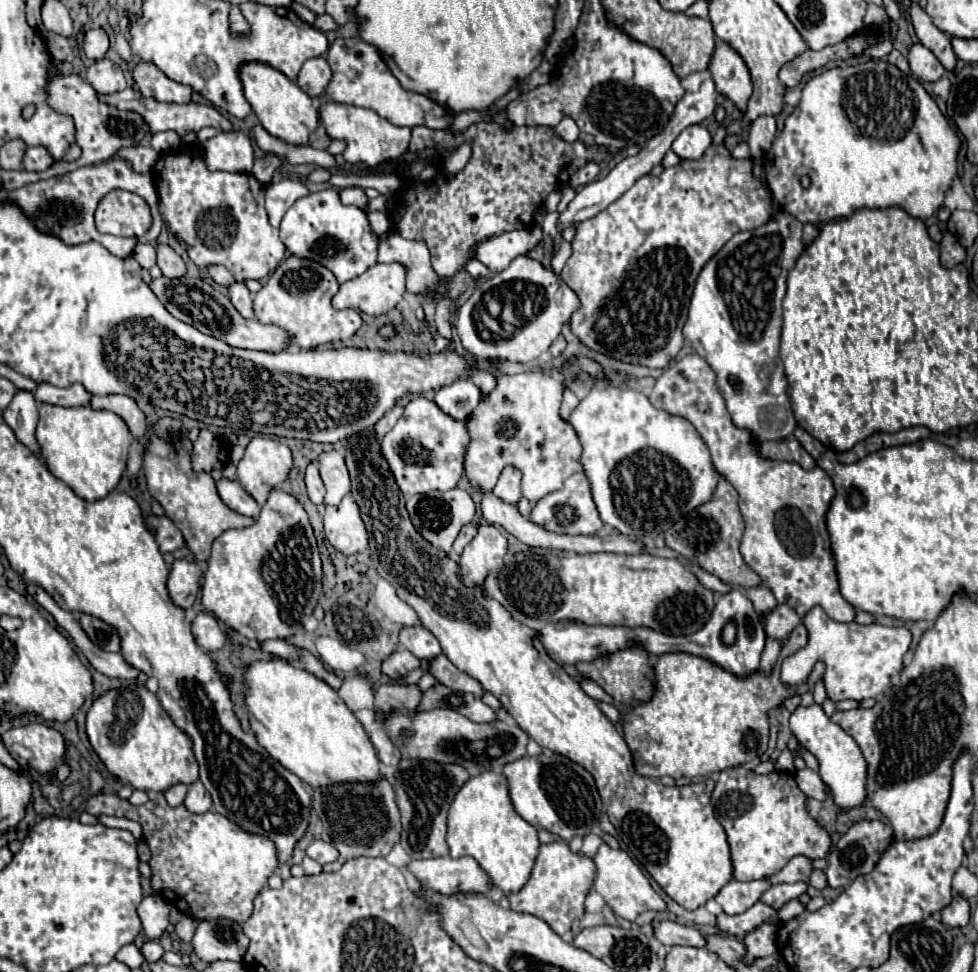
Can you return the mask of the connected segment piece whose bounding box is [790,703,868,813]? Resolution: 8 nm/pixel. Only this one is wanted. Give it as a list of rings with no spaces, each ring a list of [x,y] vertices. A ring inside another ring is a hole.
[[[820,705],[810,707],[798,707],[790,715],[790,729],[800,741],[800,745],[810,751],[818,759],[820,777],[832,791],[832,799],[840,811],[850,811],[856,807],[862,807],[866,803],[866,759],[862,757],[862,751],[858,749],[858,743],[842,731],[836,723],[832,723]]]

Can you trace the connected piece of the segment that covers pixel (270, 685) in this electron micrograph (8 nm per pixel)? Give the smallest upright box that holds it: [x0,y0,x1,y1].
[246,659,380,789]

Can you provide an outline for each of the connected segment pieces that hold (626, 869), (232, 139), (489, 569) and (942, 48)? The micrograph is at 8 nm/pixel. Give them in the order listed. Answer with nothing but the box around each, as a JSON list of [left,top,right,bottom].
[[594,843,666,921],[202,131,254,173],[458,525,508,593],[910,1,956,69]]

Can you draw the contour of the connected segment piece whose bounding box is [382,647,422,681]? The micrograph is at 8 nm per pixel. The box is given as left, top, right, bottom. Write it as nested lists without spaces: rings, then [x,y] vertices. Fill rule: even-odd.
[[[398,649],[396,653],[392,653],[384,663],[382,663],[382,673],[388,675],[392,681],[398,681],[402,677],[406,677],[410,671],[420,667],[420,659],[414,657],[408,649]]]

